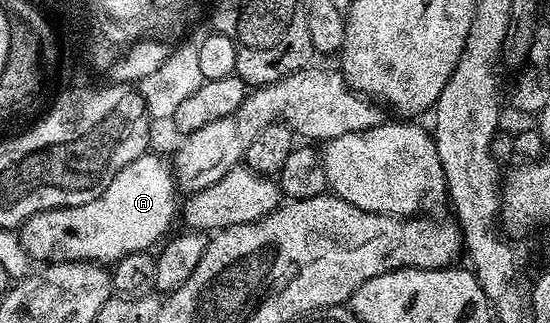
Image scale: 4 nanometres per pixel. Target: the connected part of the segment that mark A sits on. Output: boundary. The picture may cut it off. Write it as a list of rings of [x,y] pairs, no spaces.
[[[147,153],[133,161],[92,201],[75,207],[57,207],[33,215],[26,220],[20,228],[22,247],[31,260],[42,259],[43,264],[47,263],[71,263],[72,261],[93,261],[103,265],[113,265],[126,255],[137,251],[150,251],[155,245],[161,244],[167,238],[166,230],[170,222],[176,219],[176,203],[174,207],[174,191],[176,192],[176,180],[171,168],[162,159],[157,159],[153,153]]]

